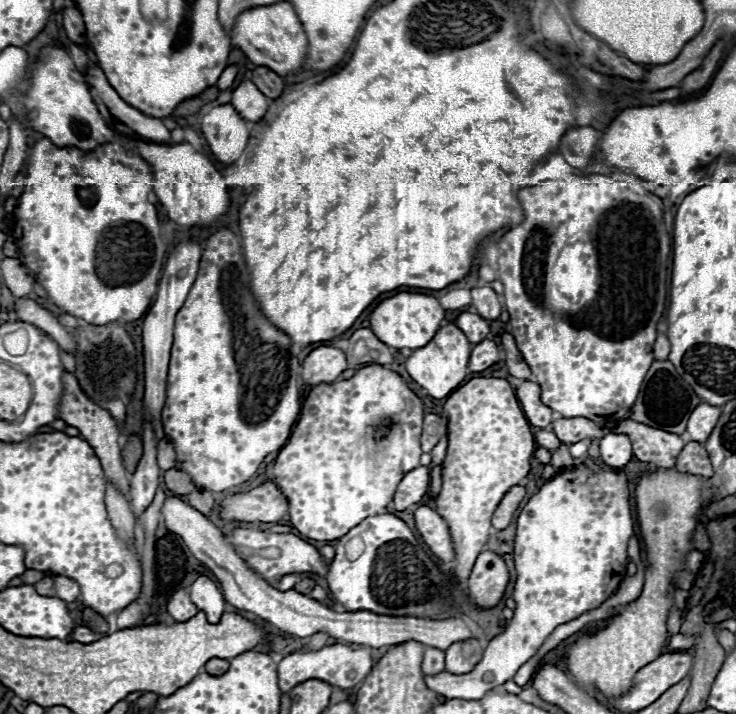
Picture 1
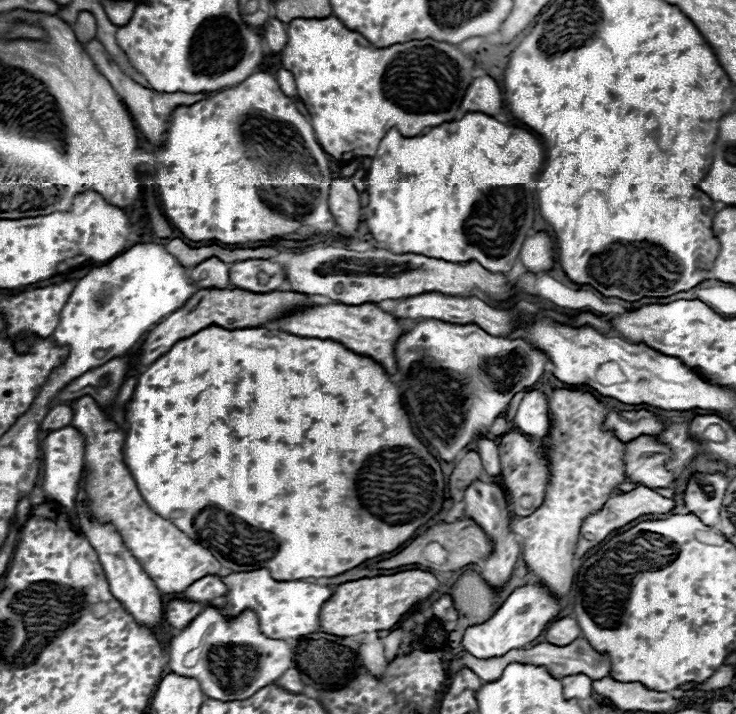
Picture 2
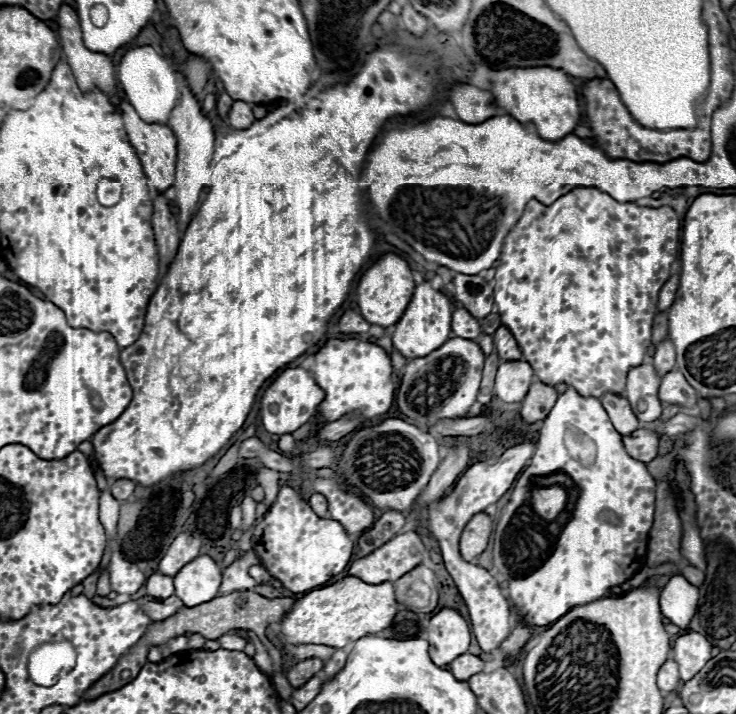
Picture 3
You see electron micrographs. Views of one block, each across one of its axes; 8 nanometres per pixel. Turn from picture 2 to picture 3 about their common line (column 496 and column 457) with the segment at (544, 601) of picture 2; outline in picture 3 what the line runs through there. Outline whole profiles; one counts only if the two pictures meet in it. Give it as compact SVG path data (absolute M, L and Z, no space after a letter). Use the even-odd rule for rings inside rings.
M442 608L430 618L428 626L430 658L436 666L446 666L462 656L470 646L470 628L464 616L454 608Z

